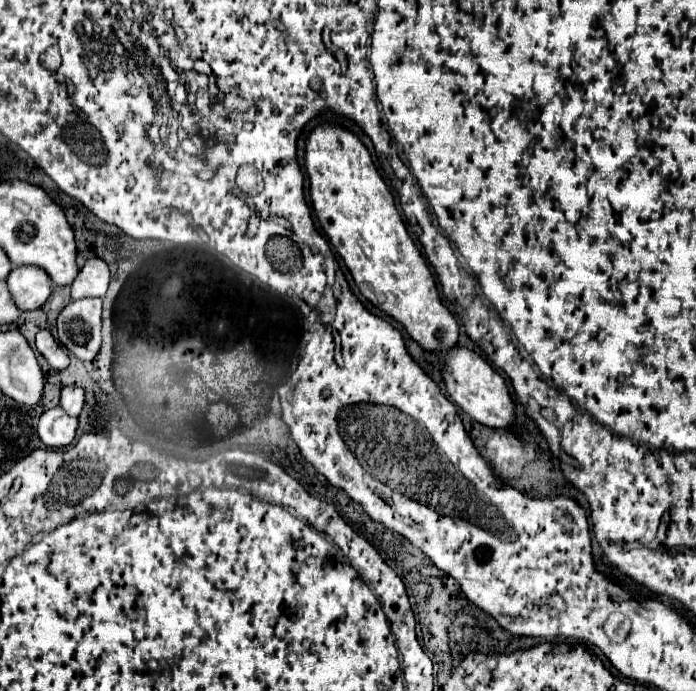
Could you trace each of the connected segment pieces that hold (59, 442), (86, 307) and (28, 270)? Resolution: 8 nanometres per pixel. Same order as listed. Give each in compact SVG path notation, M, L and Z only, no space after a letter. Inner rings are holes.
M54 407L40 415L38 435L46 447L60 449L72 443L76 427L78 427L78 419L66 415L62 407Z
M78 299L58 315L60 343L82 361L94 359L100 351L100 311L102 299Z
M16 267L6 277L10 295L20 311L40 309L52 293L52 281L40 267Z

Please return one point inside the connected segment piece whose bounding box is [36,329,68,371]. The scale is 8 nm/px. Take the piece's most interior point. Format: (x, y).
(56, 356)

